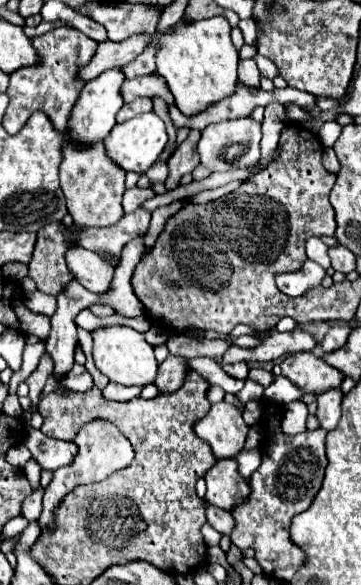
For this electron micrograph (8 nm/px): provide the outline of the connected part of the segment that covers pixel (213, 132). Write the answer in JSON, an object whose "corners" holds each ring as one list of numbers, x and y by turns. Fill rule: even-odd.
{"corners":[[251,117,213,123,201,131,201,139,199,139,201,165,205,165,211,171,231,171,231,169,247,167,261,157,259,141,261,141,261,125]]}

